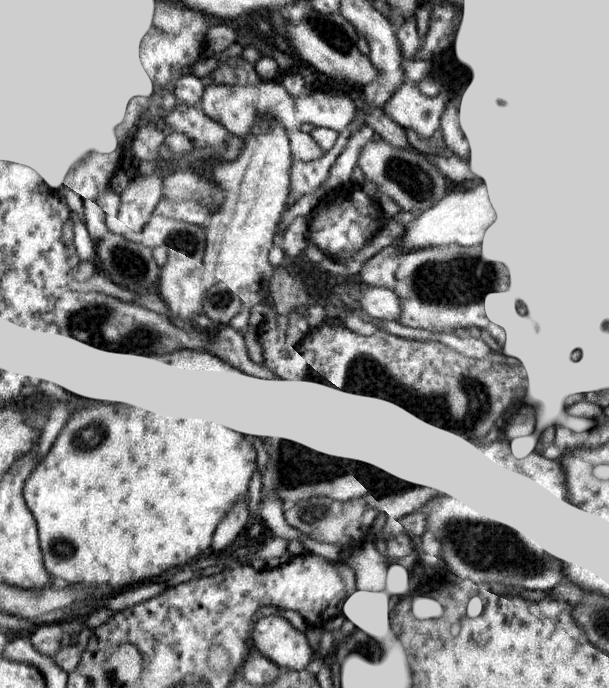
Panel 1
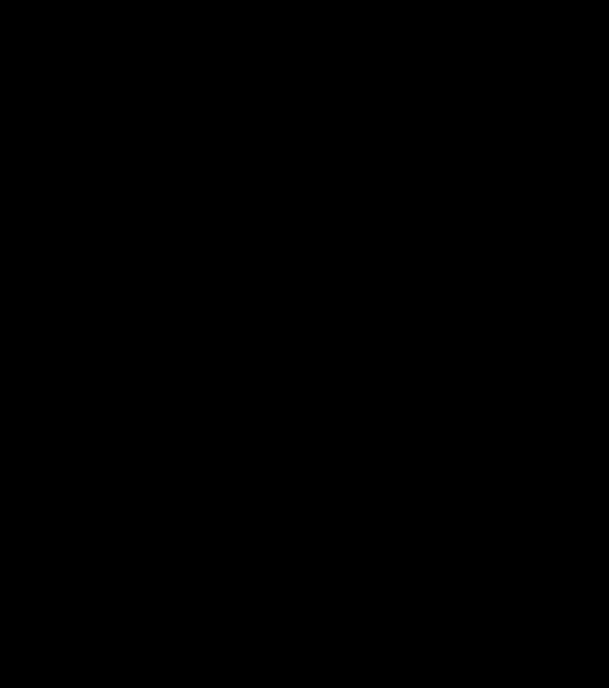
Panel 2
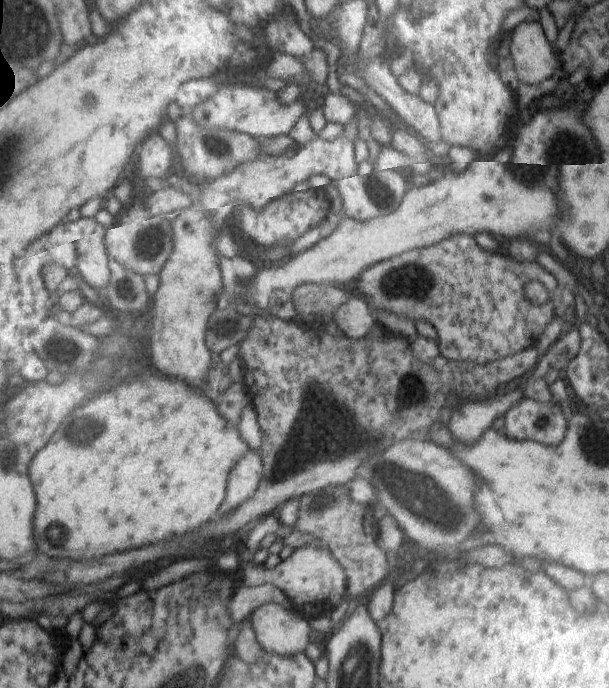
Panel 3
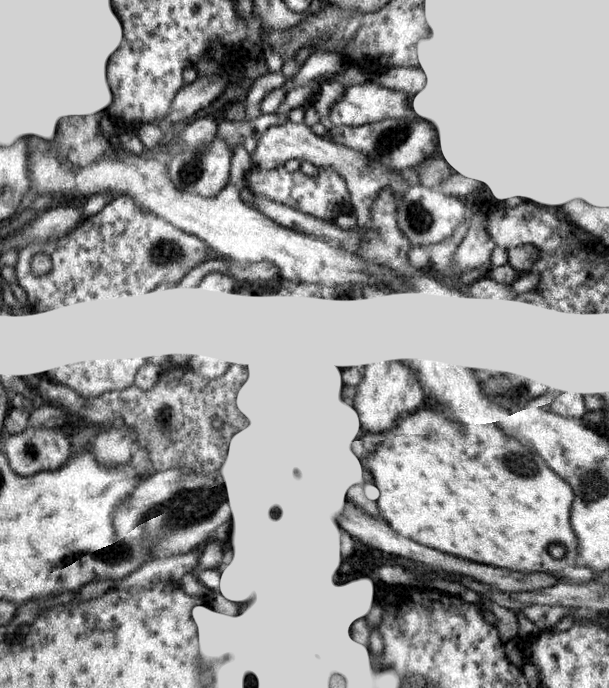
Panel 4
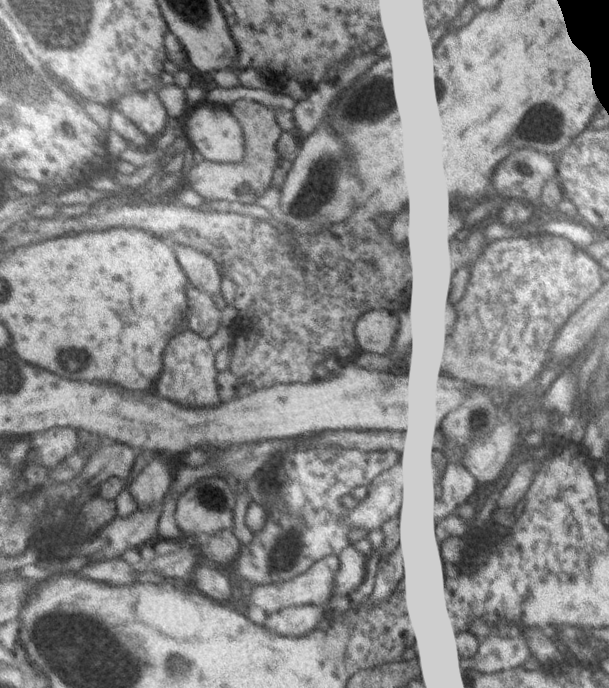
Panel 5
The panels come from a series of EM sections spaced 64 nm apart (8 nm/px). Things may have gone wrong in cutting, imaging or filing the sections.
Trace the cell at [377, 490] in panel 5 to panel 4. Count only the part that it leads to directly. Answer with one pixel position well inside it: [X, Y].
[297, 142]

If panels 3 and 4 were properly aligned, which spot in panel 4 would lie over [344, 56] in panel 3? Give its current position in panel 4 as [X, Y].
[271, 46]

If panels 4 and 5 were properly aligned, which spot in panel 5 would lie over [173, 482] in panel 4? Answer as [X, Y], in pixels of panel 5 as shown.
[344, 201]

